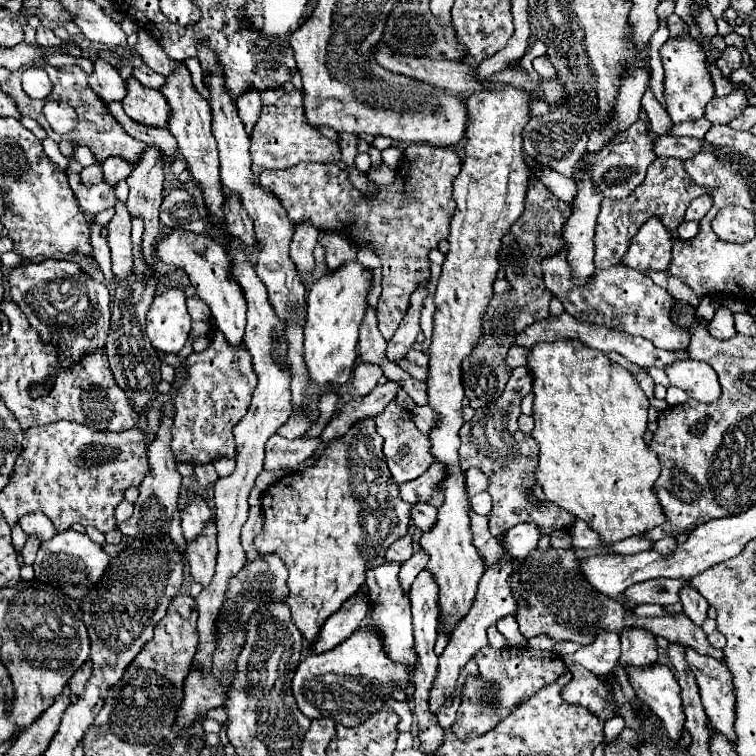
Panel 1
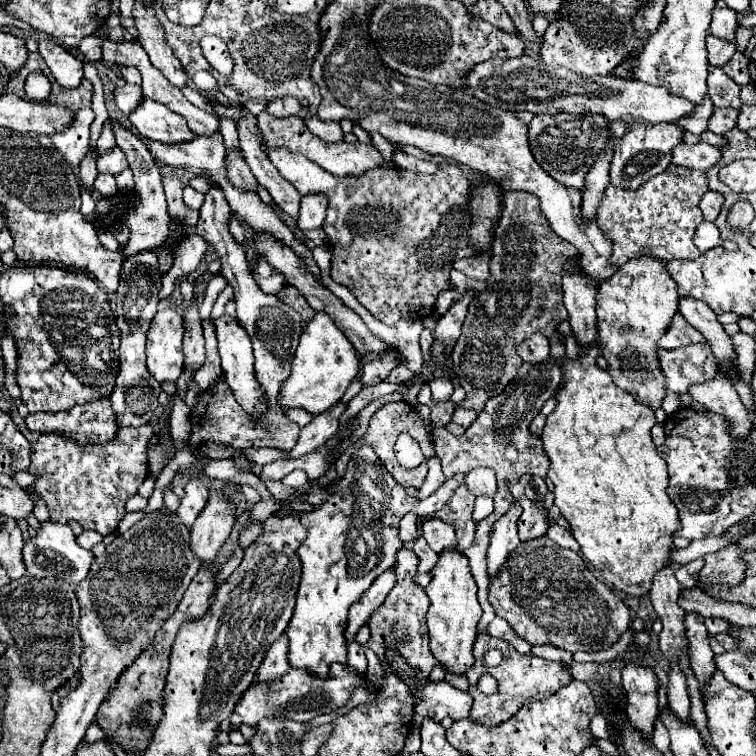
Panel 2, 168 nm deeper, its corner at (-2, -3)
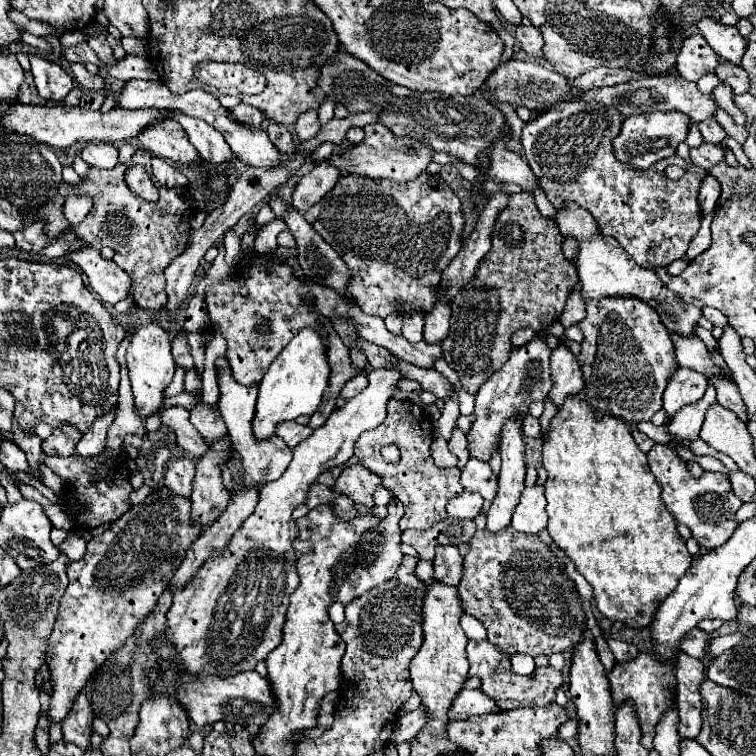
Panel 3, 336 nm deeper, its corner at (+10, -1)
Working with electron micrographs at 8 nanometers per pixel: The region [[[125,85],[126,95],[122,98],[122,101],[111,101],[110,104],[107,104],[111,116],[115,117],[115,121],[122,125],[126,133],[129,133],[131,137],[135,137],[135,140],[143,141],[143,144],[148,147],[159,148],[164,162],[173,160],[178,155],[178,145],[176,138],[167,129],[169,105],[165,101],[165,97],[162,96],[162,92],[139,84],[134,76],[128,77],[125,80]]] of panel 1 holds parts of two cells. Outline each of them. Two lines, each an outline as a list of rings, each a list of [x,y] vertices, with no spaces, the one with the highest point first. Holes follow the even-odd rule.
[[[134,76],[125,80],[126,95],[121,104],[127,117],[141,125],[154,128],[167,128],[169,105],[160,90],[139,84]]]
[[[111,101],[107,107],[111,116],[115,117],[115,121],[118,121],[131,137],[143,141],[143,144],[148,147],[159,148],[164,162],[173,160],[178,155],[176,138],[170,134],[167,128],[147,127],[147,125],[141,125],[137,121],[131,120],[130,117],[127,117],[121,102]]]

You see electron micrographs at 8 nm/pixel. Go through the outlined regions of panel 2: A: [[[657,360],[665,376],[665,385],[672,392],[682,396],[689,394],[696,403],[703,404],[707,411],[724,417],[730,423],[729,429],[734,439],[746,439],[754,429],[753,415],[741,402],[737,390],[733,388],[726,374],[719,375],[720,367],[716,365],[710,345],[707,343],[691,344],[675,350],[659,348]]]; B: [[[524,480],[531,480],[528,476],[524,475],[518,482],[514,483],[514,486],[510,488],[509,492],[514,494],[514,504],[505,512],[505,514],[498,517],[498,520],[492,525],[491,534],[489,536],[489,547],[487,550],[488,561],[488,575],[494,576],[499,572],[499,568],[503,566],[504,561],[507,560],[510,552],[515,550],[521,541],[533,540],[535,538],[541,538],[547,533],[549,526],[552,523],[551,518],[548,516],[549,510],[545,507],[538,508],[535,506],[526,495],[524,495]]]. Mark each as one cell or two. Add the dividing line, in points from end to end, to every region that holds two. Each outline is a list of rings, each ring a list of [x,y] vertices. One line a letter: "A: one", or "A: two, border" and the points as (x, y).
A: two, border (718, 375), (700, 383), (695, 383), (688, 390), (689, 393)
B: two, border (515, 501), (522, 508), (516, 522), (518, 536), (521, 540)

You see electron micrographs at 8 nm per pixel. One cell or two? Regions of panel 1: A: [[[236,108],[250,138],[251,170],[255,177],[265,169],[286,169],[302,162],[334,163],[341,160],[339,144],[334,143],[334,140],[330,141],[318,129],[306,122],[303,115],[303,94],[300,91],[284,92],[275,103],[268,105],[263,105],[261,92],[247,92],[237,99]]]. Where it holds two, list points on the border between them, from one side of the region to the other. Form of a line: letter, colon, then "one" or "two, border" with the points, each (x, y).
A: two, border (263, 105), (252, 125), (250, 135)

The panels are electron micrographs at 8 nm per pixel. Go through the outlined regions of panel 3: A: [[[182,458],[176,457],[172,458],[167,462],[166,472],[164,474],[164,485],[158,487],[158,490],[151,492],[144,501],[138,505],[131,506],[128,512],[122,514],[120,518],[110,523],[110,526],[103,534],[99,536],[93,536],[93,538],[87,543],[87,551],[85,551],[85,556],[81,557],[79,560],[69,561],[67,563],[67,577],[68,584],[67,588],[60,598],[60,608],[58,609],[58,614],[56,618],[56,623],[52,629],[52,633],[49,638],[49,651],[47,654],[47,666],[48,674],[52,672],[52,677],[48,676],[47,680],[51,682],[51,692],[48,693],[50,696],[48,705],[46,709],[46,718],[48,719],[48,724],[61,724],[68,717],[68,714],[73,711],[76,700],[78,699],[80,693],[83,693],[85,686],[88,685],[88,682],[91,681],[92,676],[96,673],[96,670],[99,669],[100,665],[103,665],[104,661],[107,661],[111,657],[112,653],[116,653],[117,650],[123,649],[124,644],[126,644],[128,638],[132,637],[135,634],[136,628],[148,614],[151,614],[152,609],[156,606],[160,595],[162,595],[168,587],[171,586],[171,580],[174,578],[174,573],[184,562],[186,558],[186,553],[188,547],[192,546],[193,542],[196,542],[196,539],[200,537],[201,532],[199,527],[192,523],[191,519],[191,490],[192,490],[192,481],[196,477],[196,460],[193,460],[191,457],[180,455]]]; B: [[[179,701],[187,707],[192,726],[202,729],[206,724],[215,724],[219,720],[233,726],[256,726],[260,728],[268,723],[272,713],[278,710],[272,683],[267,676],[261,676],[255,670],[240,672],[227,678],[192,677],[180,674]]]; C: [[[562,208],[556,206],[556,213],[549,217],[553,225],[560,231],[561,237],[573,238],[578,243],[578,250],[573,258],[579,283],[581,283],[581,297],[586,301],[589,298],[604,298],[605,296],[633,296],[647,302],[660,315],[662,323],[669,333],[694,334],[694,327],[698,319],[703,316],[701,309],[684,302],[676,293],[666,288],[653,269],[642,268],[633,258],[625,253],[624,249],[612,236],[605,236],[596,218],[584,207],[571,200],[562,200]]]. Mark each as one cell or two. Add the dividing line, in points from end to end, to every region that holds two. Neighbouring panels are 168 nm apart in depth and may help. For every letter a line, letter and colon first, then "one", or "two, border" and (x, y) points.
A: two, border (164, 485), (175, 494), (188, 499)
B: one
C: one

